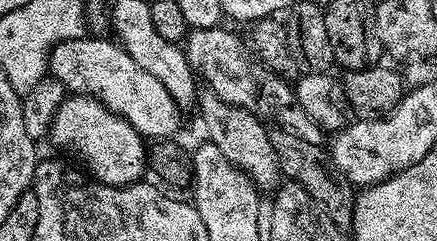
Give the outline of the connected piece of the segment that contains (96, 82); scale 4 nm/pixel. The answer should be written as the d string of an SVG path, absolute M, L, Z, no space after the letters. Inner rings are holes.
M87 37L57 43L50 50L48 71L67 92L78 97L98 99L109 111L127 119L143 137L161 141L177 136L183 112L172 101L172 93L160 85L152 73L140 69L136 61L113 38Z

